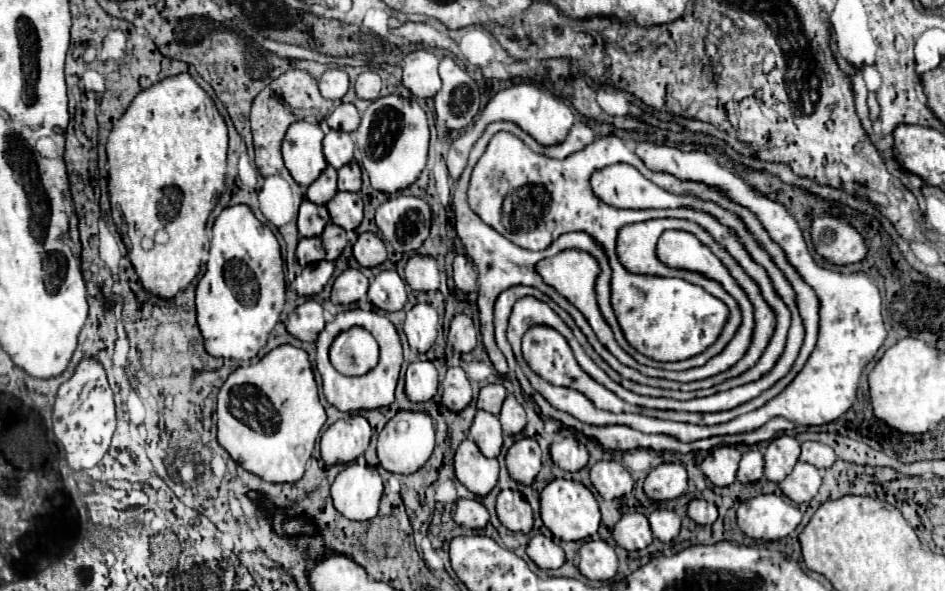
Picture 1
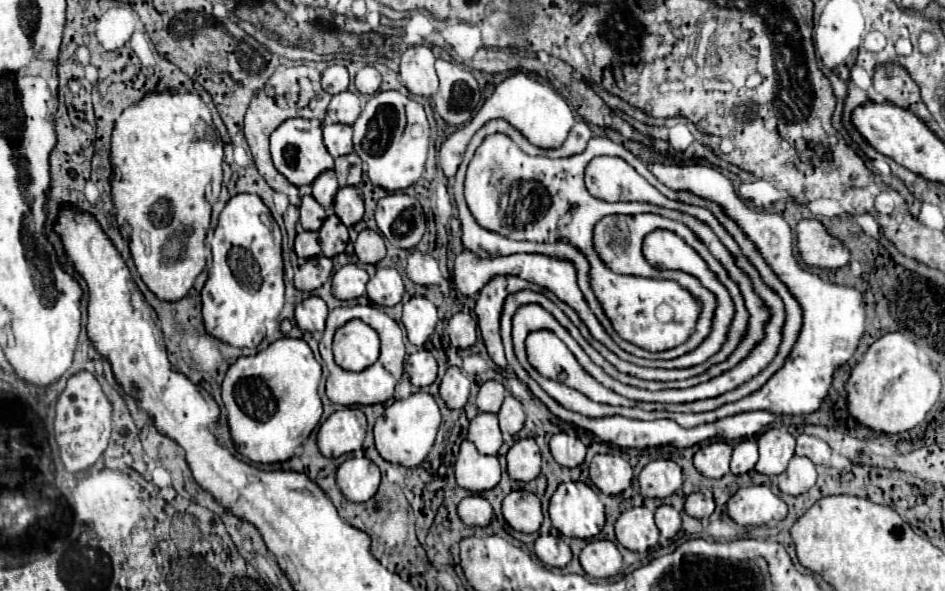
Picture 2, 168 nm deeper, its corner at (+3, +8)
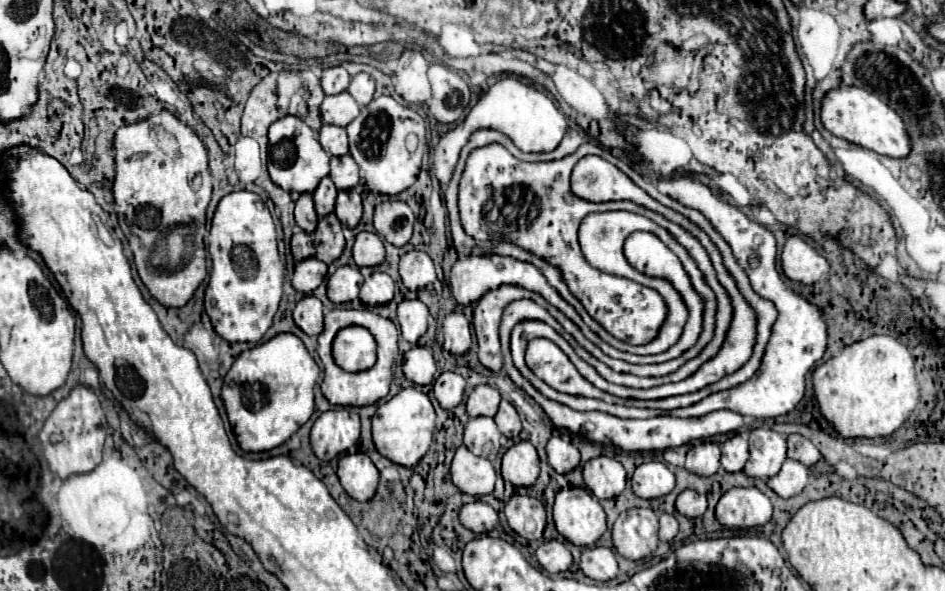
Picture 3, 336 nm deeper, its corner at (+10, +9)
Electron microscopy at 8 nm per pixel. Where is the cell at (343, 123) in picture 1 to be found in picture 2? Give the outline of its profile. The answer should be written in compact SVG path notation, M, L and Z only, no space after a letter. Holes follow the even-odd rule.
M340 92L332 96L326 112L328 122L340 122L340 124L354 124L360 116L360 98L354 92Z

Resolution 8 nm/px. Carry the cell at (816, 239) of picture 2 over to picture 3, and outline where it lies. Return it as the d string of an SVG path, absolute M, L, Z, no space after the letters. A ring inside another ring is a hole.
M791 235L785 243L783 271L789 279L799 283L815 283L829 273L829 261L805 243L799 235Z

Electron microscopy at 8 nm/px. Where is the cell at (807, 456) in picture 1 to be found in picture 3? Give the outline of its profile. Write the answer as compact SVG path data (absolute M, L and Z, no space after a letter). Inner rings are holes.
M793 433L787 437L787 457L811 467L821 459L821 453L807 437Z

